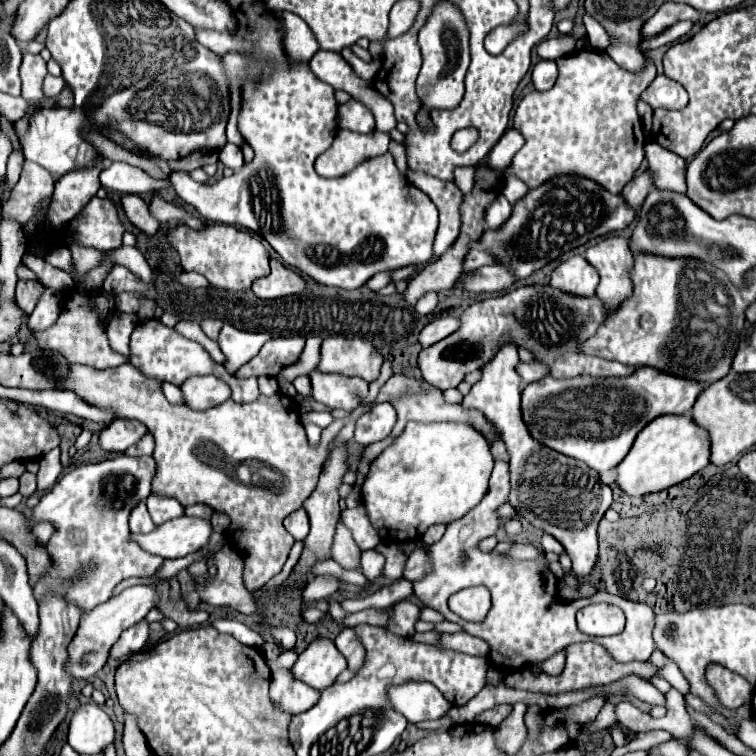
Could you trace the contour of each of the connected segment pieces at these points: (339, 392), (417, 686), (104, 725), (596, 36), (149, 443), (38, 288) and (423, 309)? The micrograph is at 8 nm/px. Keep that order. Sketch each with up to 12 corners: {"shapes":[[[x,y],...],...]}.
{"shapes":[[[310,372],[312,398],[354,410],[368,394],[358,376]],[[428,682],[390,690],[394,708],[412,724],[452,708]],[[98,704],[76,708],[68,744],[100,754],[114,742],[114,724]],[[586,16],[588,42],[594,48],[608,48],[608,32]],[[144,434],[128,448],[126,456],[152,456],[154,438]],[[20,278],[16,302],[30,314],[43,292],[38,281]],[[428,292],[415,306],[421,316],[430,314],[438,304],[435,292]]]}

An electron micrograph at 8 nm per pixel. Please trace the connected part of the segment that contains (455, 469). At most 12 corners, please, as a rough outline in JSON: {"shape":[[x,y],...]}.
{"shape":[[416,424],[362,486],[372,526],[414,542],[474,508],[494,466],[466,424]]}

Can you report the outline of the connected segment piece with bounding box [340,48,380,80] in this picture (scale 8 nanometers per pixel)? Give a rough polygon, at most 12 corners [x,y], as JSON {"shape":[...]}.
{"shape":[[350,48],[340,54],[362,80],[372,80],[380,70],[380,60],[370,64],[360,60]]}

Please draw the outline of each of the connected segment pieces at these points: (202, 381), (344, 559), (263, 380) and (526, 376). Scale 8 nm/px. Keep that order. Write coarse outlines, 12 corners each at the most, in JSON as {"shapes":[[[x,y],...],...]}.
{"shapes":[[[194,376],[178,386],[184,406],[208,410],[230,398],[216,376]],[[338,520],[332,558],[346,570],[360,568],[360,548]],[[258,378],[258,388],[262,394],[272,396],[278,392],[276,378]],[[542,360],[518,362],[516,372],[526,384],[550,372]]]}

